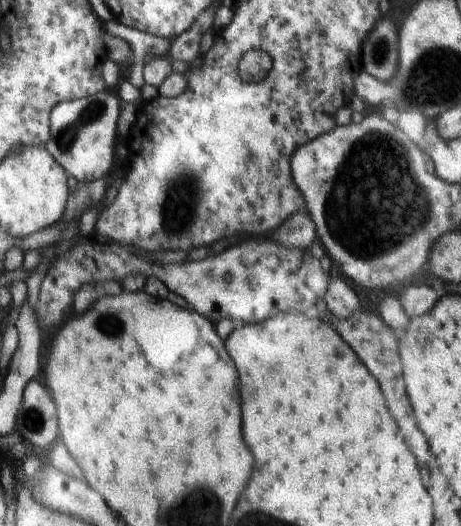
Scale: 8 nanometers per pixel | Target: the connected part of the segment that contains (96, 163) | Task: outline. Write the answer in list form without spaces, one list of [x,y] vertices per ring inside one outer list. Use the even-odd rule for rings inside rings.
[[[106,88],[92,96],[60,102],[50,117],[50,138],[45,144],[50,156],[78,182],[104,179],[112,168],[121,141],[118,131],[120,100]]]

